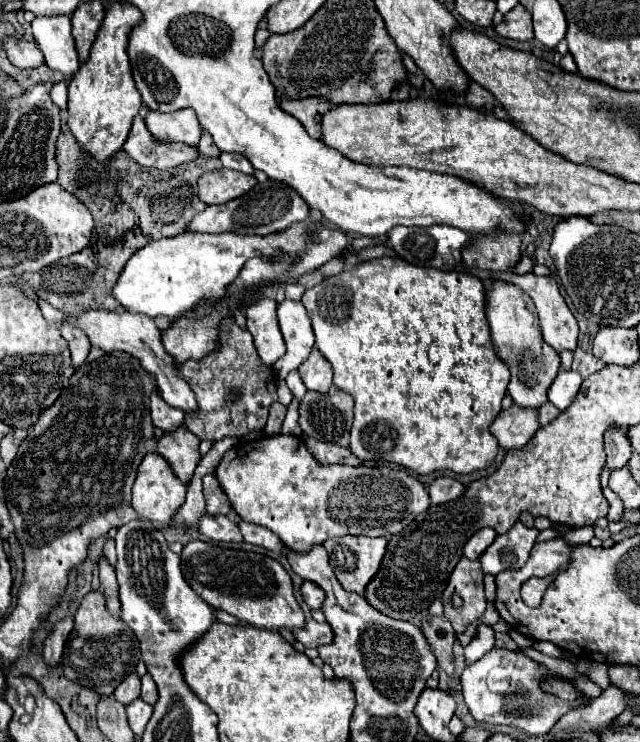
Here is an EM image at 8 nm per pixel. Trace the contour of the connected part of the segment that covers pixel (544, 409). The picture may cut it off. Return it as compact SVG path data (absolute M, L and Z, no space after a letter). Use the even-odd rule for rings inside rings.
M548 402L548 404L542 404L540 406L540 426L546 426L548 422L552 422L558 414L560 414L560 410L552 404L552 402Z

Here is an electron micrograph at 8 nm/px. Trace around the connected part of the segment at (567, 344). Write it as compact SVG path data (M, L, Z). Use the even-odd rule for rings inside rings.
M498 272L494 274L502 280L508 280L516 286L520 286L536 304L536 310L538 310L538 316L540 316L540 324L542 324L542 334L544 334L544 340L556 350L556 352L562 352L562 350L576 350L578 346L578 322L574 318L574 314L570 312L568 304L564 302L564 298L560 296L560 290L558 290L558 284L552 276L536 276L536 274L510 274L510 272Z

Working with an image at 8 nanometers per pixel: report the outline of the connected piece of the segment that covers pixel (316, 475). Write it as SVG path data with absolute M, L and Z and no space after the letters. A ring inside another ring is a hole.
M274 434L260 436L256 440L242 440L230 448L214 470L224 494L228 496L232 508L244 522L254 522L272 530L290 550L306 554L314 545L324 540L344 534L354 536L392 536L398 534L404 524L414 520L420 512L430 506L430 496L426 488L410 476L406 470L390 466L324 466L308 452L306 444L298 436Z

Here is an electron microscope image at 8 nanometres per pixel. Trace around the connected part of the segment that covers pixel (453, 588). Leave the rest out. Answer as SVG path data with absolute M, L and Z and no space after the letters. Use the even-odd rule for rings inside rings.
M462 558L442 594L444 616L454 628L460 628L460 632L464 632L472 620L480 620L486 610L482 576L484 572L478 560Z

